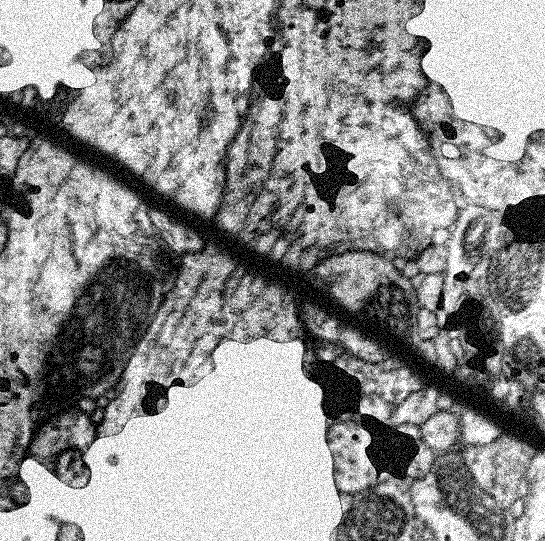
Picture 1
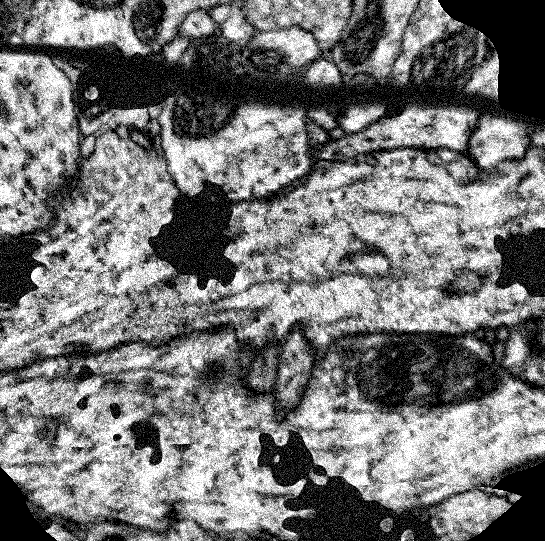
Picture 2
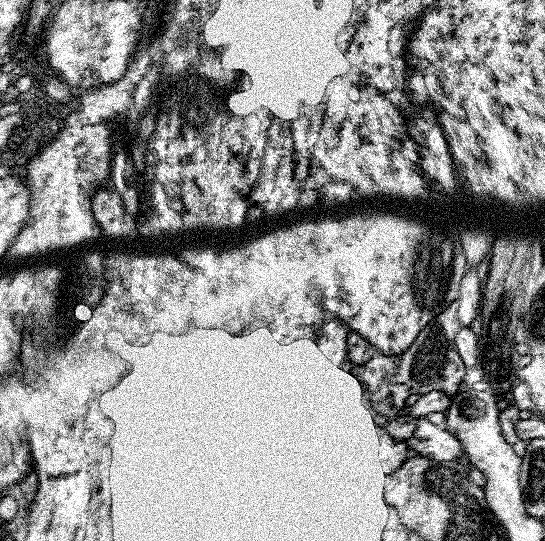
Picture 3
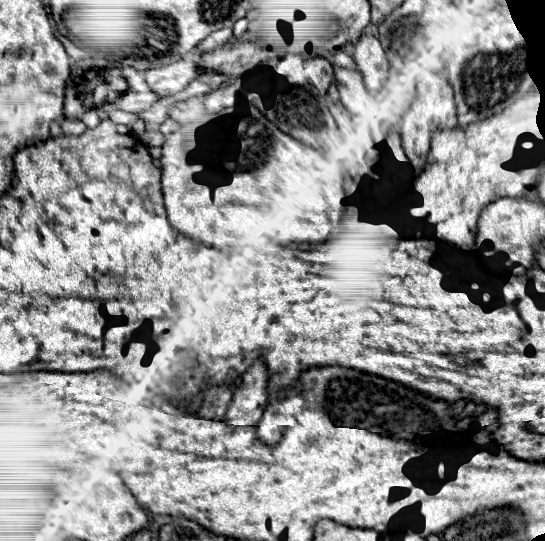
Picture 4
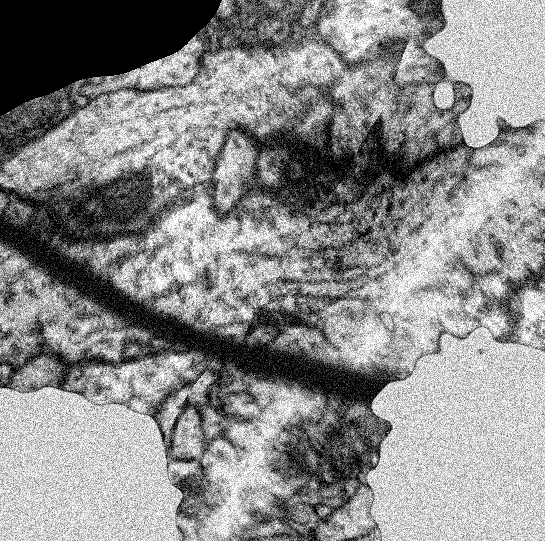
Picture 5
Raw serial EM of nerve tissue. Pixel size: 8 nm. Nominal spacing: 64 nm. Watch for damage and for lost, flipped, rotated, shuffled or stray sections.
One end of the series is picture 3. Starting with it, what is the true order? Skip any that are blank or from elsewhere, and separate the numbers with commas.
3, 5, 4, 2, 1

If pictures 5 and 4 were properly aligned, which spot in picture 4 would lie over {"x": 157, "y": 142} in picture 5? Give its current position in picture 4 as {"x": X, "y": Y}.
{"x": 360, "y": 459}

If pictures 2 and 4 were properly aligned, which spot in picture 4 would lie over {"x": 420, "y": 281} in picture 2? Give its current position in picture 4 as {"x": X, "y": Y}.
{"x": 413, "y": 343}

